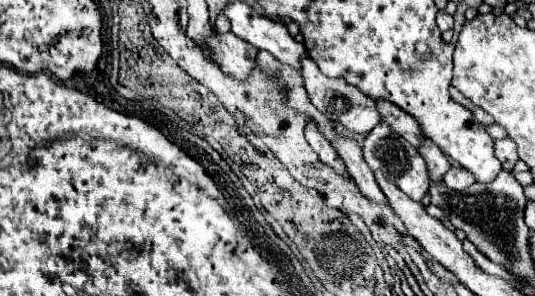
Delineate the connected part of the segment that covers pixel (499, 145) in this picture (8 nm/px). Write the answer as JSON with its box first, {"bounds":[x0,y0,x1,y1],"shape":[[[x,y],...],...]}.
{"bounds":[494,137,518,171],"shape":[[[508,137],[506,139],[494,139],[494,155],[502,163],[502,169],[506,169],[506,171],[512,171],[514,163],[518,161],[516,145]]]}

